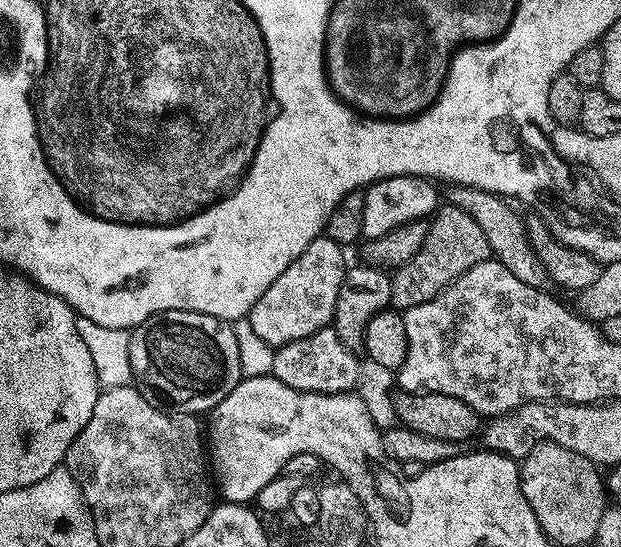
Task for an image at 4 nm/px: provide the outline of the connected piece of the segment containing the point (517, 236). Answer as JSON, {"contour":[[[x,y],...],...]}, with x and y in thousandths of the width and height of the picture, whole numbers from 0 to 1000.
{"contour":[[[728,335],[715,342],[713,362],[721,375],[739,378],[762,397],[762,402],[781,426],[783,442],[791,453],[795,473],[813,483],[813,490],[820,490],[833,512],[866,530],[881,530],[886,525],[882,494],[850,439],[844,400],[836,399],[834,391],[821,378],[824,375],[808,356]]]}

